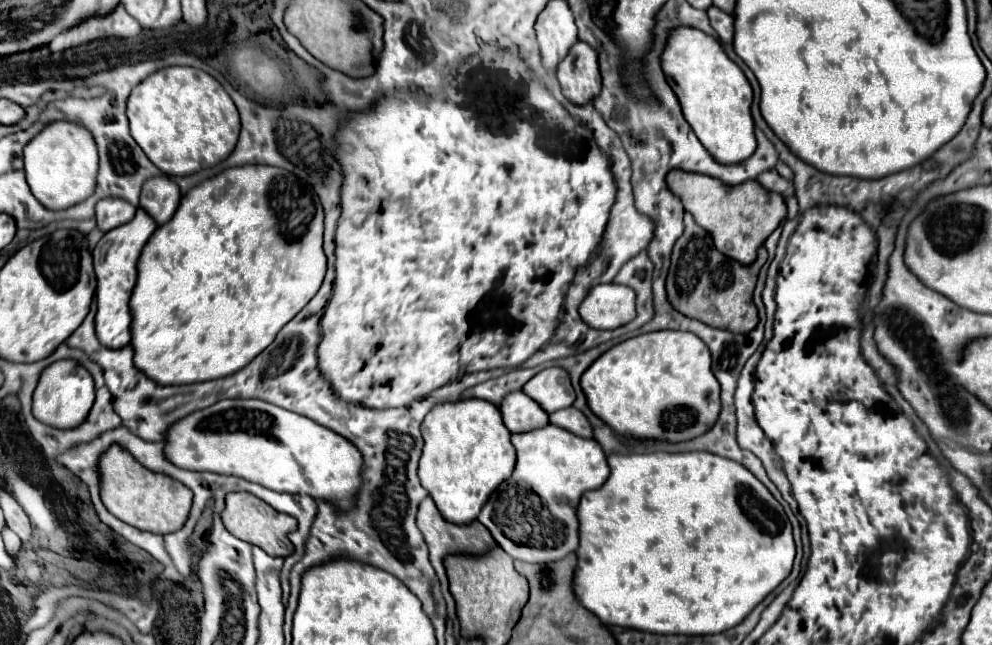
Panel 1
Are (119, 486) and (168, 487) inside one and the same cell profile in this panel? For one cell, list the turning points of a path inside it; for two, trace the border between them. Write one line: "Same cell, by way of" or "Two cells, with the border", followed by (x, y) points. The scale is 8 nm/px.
Same cell, by way of (143, 490)

